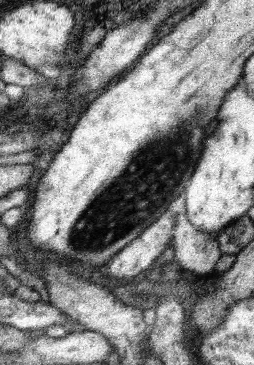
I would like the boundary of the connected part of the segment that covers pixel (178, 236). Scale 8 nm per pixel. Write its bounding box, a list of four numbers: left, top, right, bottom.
[171,213,223,275]

